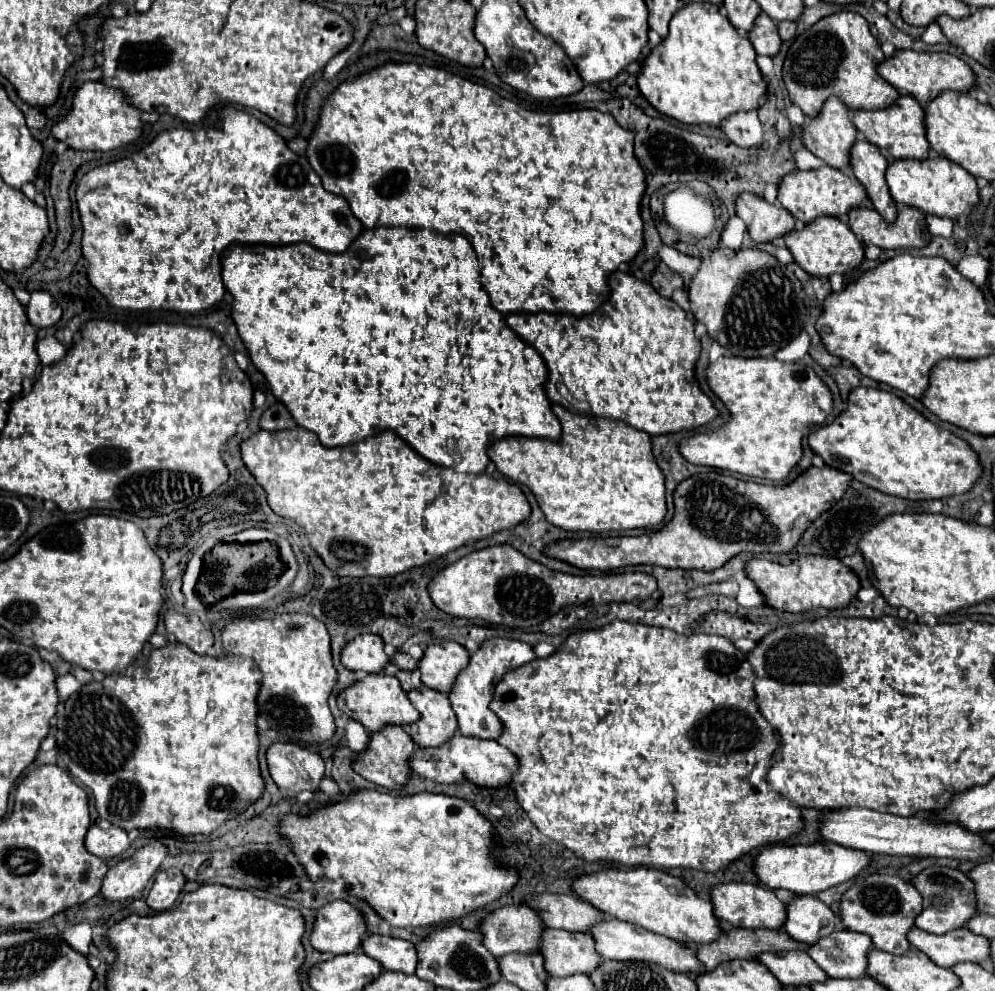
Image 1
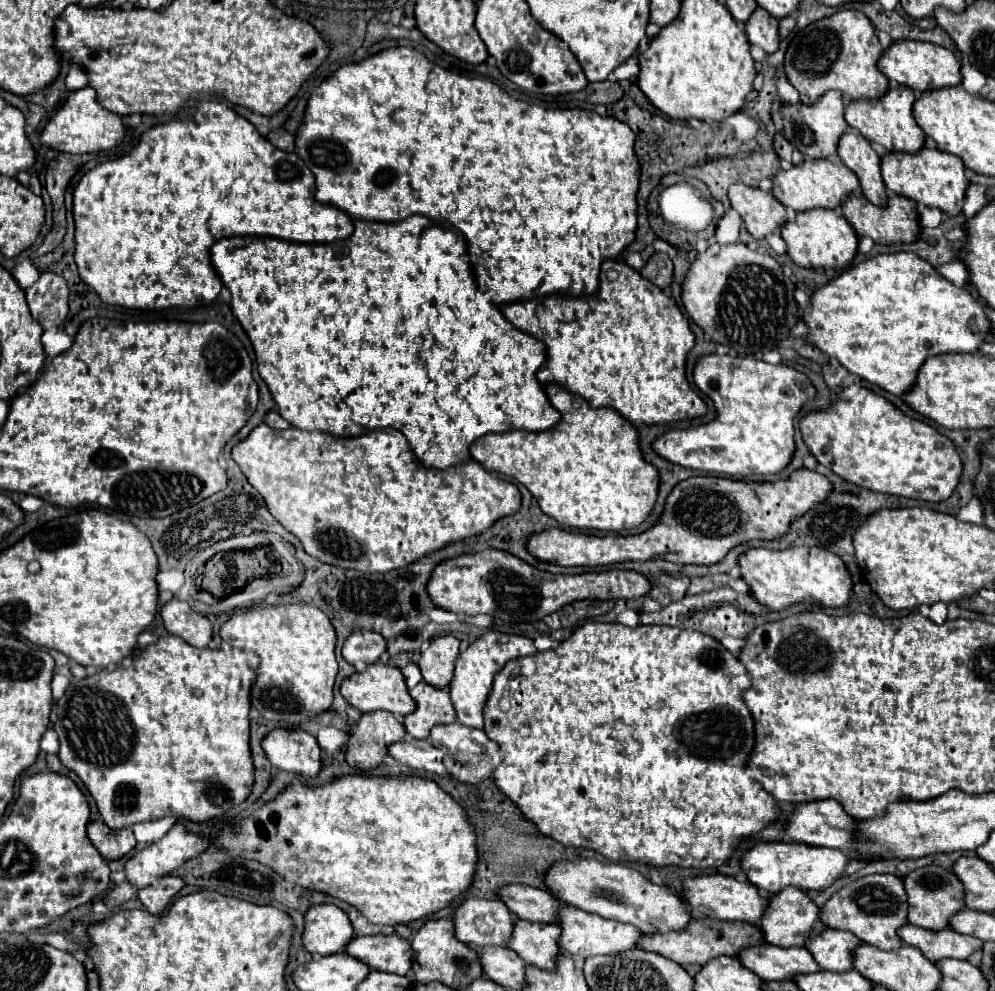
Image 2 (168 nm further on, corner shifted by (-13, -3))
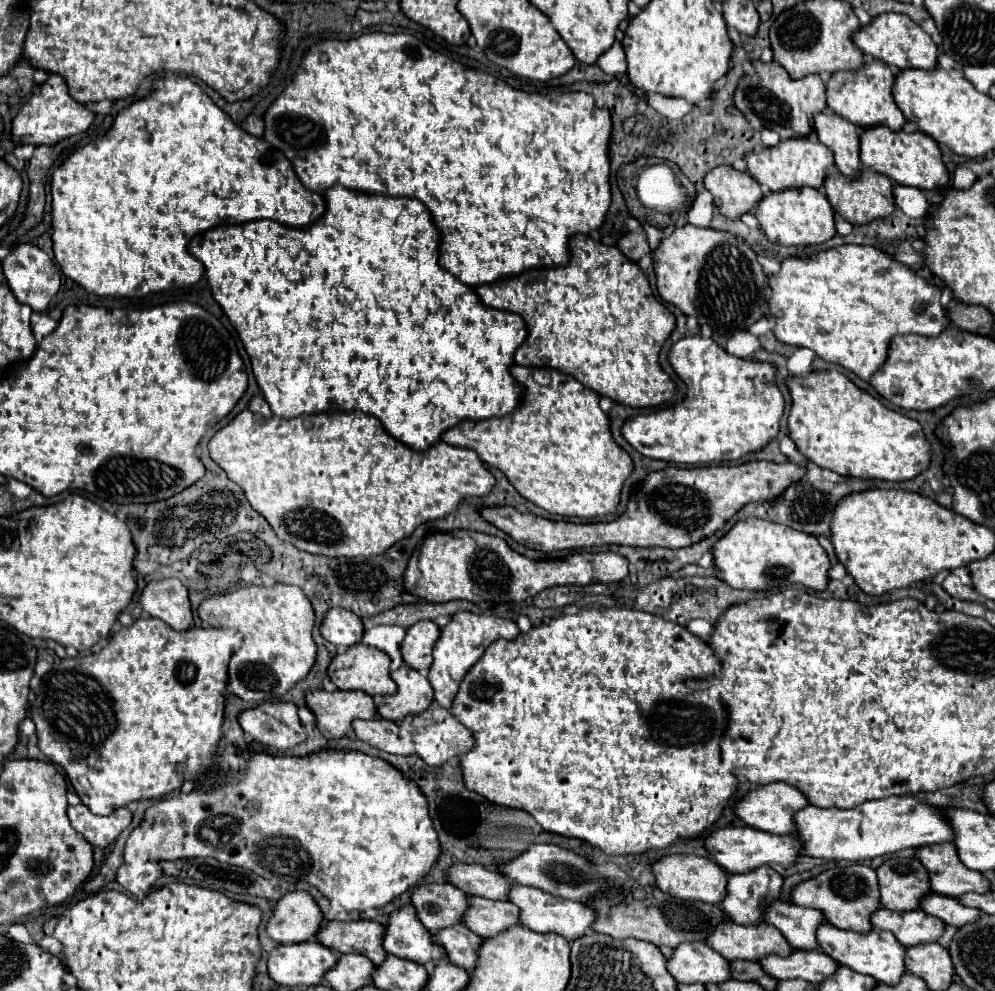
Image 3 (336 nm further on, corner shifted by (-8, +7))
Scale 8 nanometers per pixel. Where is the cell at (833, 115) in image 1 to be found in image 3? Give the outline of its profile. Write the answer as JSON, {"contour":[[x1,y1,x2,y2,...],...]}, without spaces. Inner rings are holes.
{"contour":[[752,60,752,72,744,74,734,90,734,106,742,114,754,112,760,118,762,128,774,130,782,140,800,138,812,132,812,114,826,110,826,86,818,74,792,80,778,62,766,64,762,60]]}

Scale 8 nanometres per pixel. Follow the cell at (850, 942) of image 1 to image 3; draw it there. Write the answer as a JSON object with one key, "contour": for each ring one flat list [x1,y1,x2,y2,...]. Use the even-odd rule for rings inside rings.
{"contour":[[774,900,764,908,764,920,776,926,794,950,812,950,816,944,816,928,824,922,822,912]]}

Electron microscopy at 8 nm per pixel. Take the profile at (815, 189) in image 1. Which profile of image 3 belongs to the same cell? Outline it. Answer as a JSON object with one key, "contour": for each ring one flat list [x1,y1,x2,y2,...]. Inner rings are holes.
{"contour":[[814,134,782,140,778,146,762,148,758,152,748,152,744,160,748,166,748,174,768,192,780,192,790,186,792,188,800,188,800,186,820,188,826,178,826,170,834,166,834,156,830,156,830,150,824,144,820,144,820,140]]}

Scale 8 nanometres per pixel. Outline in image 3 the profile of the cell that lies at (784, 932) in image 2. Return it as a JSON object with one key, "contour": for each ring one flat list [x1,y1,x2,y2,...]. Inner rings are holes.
{"contour":[[760,866,744,874,728,874,726,896,720,902,720,908,732,922,758,924,762,922,762,908,766,908,764,904,770,904,772,898,778,898,780,888,782,888,782,876,774,872,770,866]]}

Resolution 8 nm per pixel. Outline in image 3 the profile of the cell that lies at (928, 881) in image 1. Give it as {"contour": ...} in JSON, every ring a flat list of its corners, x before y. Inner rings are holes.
{"contour":[[892,856,876,868,880,904,888,910,916,910,918,900,930,892,926,868,914,856]]}

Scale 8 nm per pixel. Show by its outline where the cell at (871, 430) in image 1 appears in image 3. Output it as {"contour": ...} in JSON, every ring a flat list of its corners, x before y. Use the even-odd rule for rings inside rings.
{"contour":[[812,370,808,376,790,376,786,386,792,396,792,408,788,414,788,436,796,444,798,452,820,468,828,468,836,474,850,474,854,478,878,478,878,480,910,480,918,476,930,464,930,444,924,438,922,426,886,408,874,396,862,392,838,370]]}

